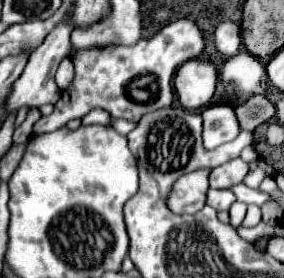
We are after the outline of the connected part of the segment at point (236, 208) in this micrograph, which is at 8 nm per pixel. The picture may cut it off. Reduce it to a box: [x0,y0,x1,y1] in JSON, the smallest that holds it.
[229,203,247,229]

